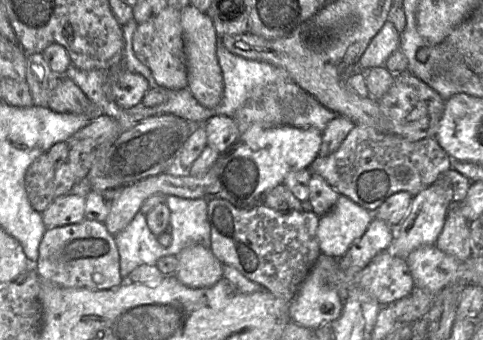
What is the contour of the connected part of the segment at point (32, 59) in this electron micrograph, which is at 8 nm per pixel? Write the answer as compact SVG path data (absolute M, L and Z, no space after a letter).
M42 53L27 54L25 81L30 88L33 105L47 107L52 92L65 75L53 72Z

